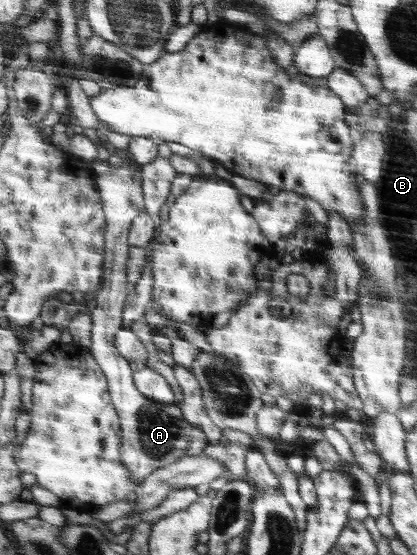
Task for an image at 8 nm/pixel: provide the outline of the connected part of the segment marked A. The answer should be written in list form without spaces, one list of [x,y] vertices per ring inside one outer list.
[[[97,158],[90,164],[92,170],[96,170],[100,194],[104,194],[104,210],[108,210],[108,274],[104,274],[104,290],[96,292],[96,306],[89,312],[93,324],[88,349],[106,377],[108,394],[120,419],[120,461],[131,471],[132,483],[140,486],[148,474],[178,461],[180,457],[202,453],[210,442],[198,425],[188,423],[183,417],[183,409],[178,403],[161,404],[140,393],[130,361],[120,355],[115,345],[115,336],[123,327],[124,305],[132,289],[127,280],[129,230],[134,218],[145,210],[142,168],[134,163],[121,163],[118,168],[111,168],[108,161]]]

